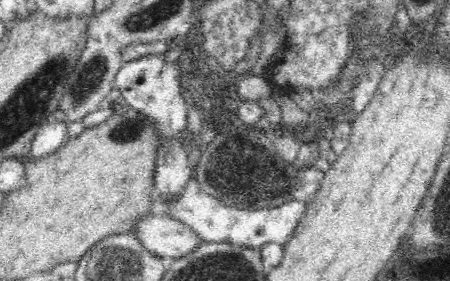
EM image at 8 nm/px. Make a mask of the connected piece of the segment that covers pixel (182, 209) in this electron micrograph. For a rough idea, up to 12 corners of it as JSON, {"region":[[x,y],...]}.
{"region":[[190,178],[178,199],[152,191],[151,214],[186,223],[204,242],[284,245],[307,207],[230,207]]}

